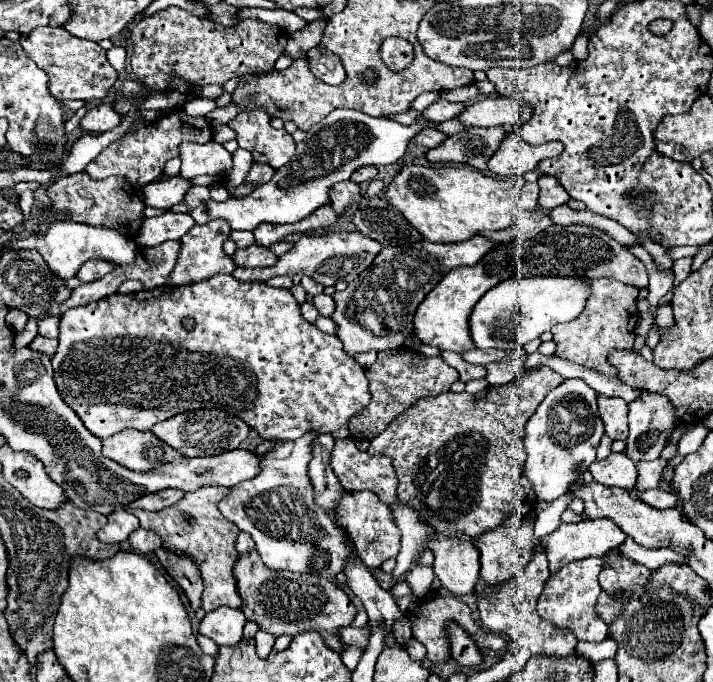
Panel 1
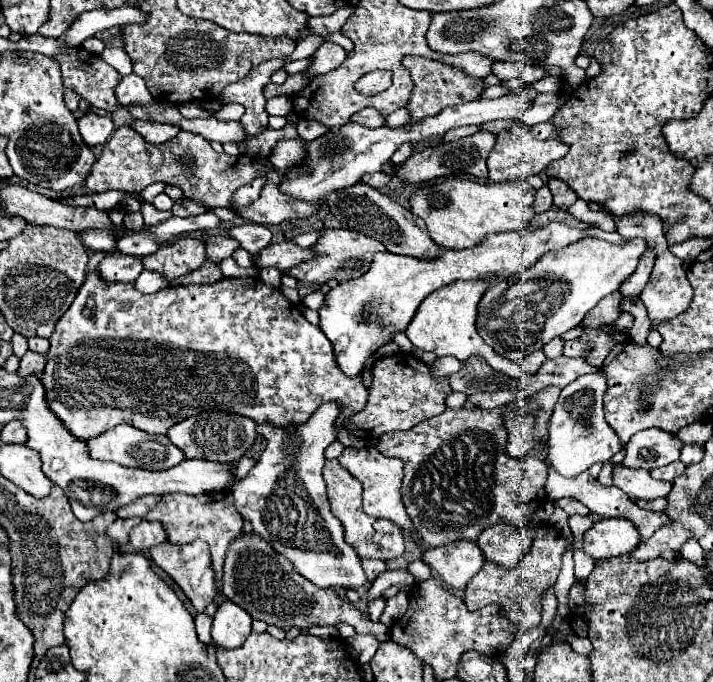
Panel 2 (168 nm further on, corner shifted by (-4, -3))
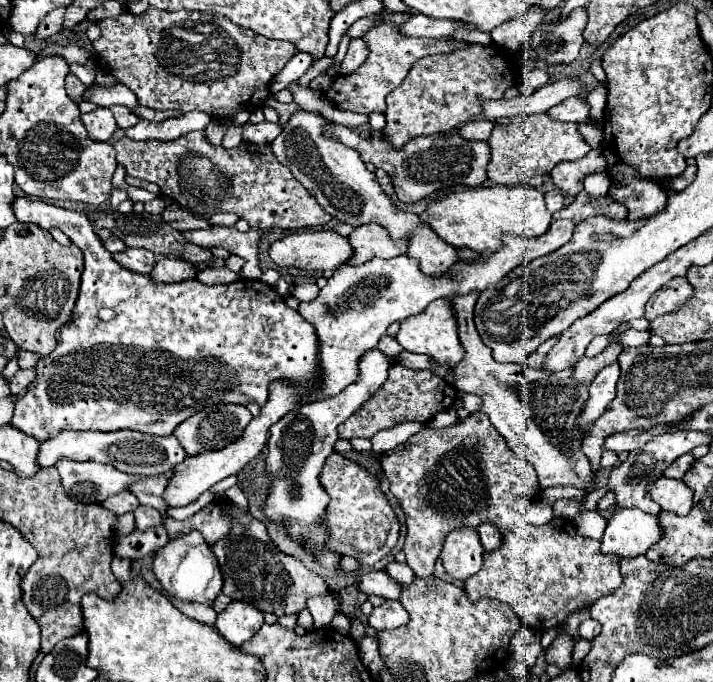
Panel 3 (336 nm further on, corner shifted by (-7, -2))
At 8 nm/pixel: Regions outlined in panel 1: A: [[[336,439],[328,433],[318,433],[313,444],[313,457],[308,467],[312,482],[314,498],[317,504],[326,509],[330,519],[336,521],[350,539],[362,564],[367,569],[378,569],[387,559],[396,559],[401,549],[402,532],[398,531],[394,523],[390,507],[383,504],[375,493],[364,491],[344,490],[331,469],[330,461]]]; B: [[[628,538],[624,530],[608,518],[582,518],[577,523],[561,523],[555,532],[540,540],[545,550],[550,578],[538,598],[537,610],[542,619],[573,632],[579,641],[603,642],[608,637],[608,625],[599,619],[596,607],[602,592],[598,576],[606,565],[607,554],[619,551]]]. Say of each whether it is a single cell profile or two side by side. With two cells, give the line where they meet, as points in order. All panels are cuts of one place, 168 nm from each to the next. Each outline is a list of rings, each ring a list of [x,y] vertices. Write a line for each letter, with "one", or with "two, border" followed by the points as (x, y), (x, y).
A: two, border (344, 490), (332, 508), (335, 512), (336, 520)
B: two, border (606, 557), (592, 556), (576, 559), (567, 563), (550, 576)

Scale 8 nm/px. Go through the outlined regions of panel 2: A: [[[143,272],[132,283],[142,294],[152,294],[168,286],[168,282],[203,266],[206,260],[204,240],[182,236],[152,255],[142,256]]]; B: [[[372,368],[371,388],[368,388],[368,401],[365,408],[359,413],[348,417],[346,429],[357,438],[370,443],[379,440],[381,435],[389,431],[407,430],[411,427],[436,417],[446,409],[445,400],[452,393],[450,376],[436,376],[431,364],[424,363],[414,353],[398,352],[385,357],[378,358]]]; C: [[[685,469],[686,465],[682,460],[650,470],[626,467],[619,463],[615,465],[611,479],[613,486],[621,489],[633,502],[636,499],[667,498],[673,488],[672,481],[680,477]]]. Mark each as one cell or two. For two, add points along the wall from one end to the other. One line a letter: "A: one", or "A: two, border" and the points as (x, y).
A: two, border (143, 270), (152, 270), (167, 282)
B: one
C: two, border (649, 470), (648, 472), (654, 478), (671, 482)

